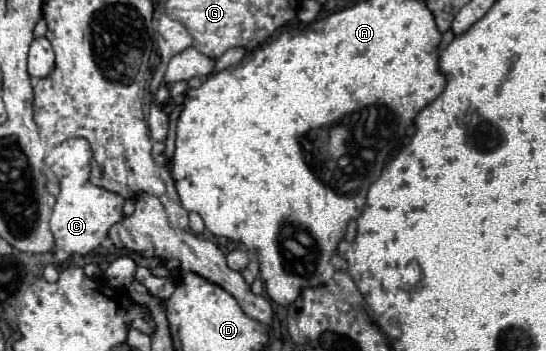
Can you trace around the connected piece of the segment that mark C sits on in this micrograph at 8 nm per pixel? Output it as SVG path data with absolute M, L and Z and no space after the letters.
M69 138L45 154L45 164L49 166L49 170L55 176L61 176L61 192L57 194L57 202L51 214L51 232L55 246L65 250L67 254L89 254L107 238L109 228L125 218L125 198L89 182L91 158L91 146L85 138Z

